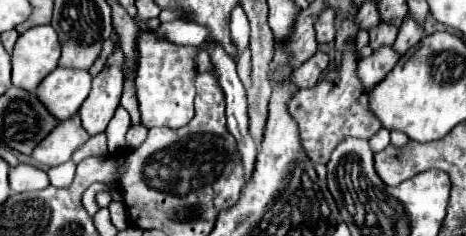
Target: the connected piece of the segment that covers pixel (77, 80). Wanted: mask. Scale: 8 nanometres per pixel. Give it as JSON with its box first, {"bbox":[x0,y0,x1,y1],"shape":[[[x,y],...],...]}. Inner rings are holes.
{"bbox":[37,67,91,121],"shape":[[[57,67],[41,81],[37,95],[41,101],[45,101],[45,105],[49,105],[49,111],[59,121],[65,121],[73,117],[87,99],[91,91],[91,79],[91,73],[85,69]]]}

